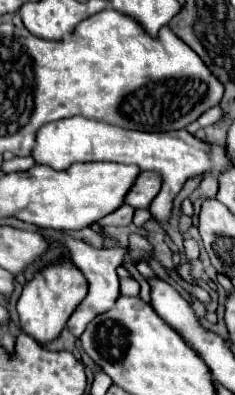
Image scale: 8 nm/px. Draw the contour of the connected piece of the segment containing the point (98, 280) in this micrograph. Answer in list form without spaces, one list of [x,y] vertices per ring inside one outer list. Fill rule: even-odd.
[[[40,229],[38,231],[46,237],[46,239],[56,239],[56,241],[62,241],[62,245],[70,251],[72,255],[72,261],[82,269],[82,273],[86,275],[88,283],[90,283],[90,291],[88,291],[88,297],[78,305],[78,309],[70,315],[66,327],[68,331],[74,335],[74,337],[80,337],[86,329],[86,325],[100,313],[108,311],[114,307],[118,295],[120,295],[120,283],[118,283],[118,277],[116,277],[116,267],[122,263],[122,257],[124,257],[124,251],[120,247],[110,247],[110,249],[96,249],[96,247],[90,247],[88,243],[80,241],[80,239],[74,239],[72,235],[68,233],[62,233],[62,231],[50,231],[50,229]]]

